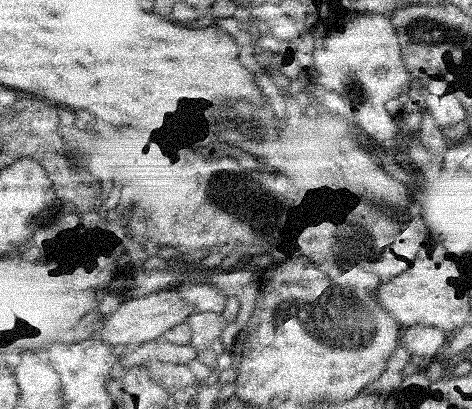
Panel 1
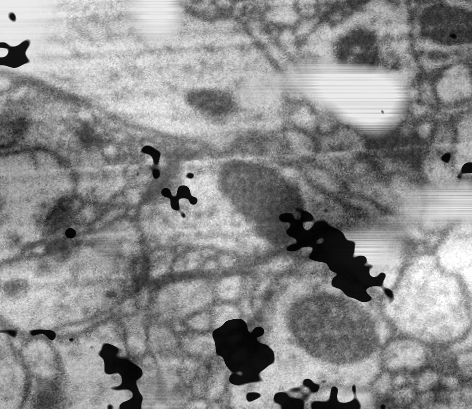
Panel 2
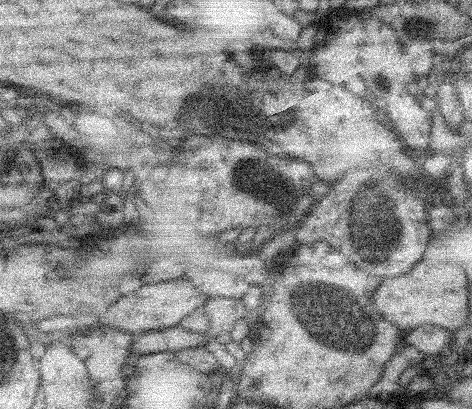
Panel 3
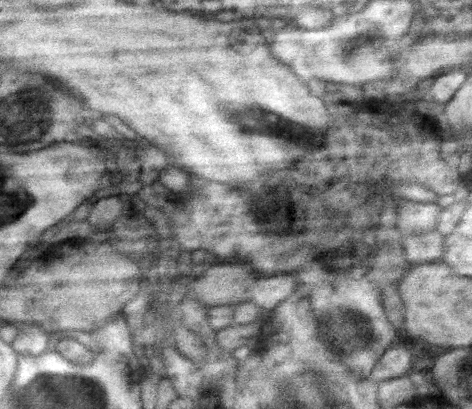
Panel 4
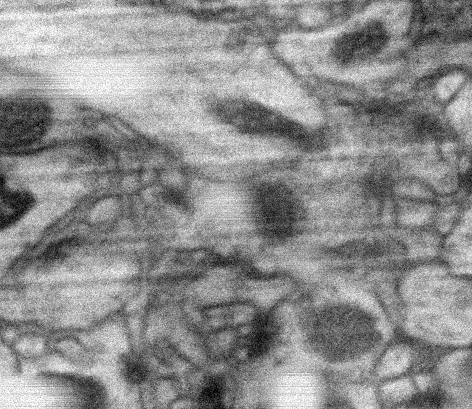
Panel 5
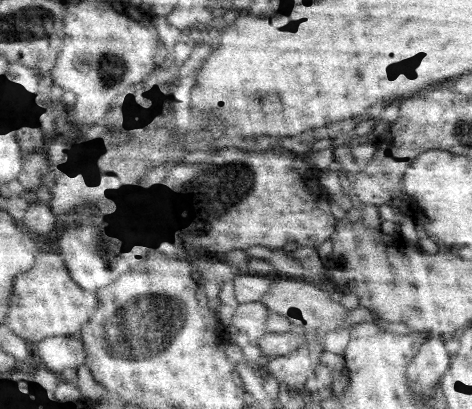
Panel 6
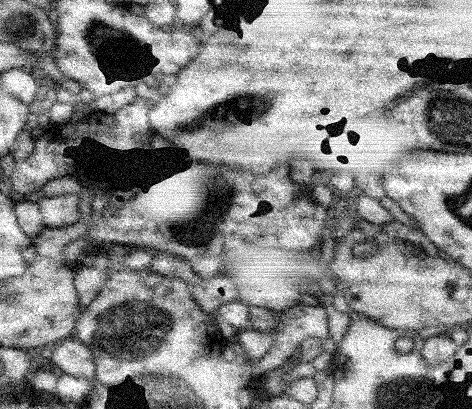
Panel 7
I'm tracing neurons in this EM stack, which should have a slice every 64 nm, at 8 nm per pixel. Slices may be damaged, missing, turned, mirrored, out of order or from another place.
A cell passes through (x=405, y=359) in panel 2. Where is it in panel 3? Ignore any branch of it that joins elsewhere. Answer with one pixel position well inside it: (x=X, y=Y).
(x=431, y=340)

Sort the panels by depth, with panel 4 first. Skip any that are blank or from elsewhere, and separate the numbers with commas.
4, 5, 7, 2, 6, 1, 3

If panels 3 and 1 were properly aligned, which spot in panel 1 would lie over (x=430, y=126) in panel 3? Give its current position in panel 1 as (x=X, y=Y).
(x=407, y=141)

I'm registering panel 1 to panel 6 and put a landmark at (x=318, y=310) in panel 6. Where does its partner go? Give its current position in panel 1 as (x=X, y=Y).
(x=143, y=319)

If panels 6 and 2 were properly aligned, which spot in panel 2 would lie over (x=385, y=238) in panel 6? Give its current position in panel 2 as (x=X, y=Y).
(x=86, y=238)

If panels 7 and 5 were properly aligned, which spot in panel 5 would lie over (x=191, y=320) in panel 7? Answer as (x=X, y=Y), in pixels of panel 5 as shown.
(x=280, y=320)

